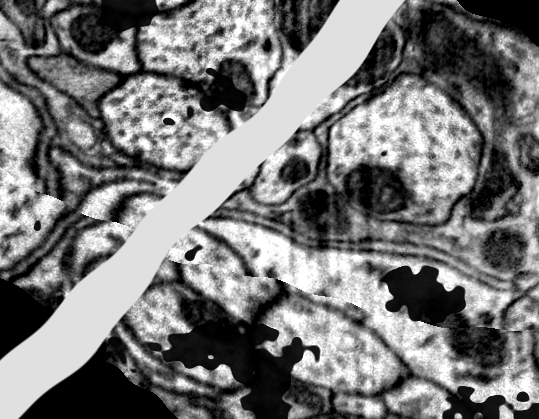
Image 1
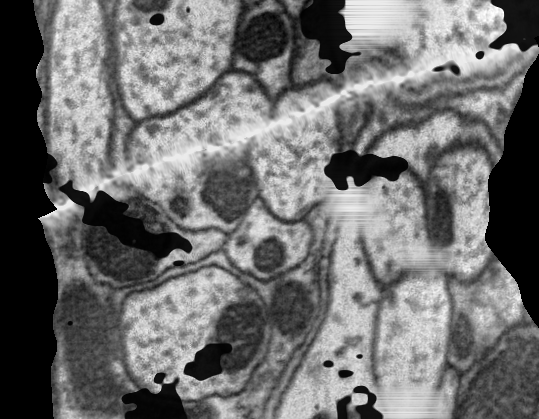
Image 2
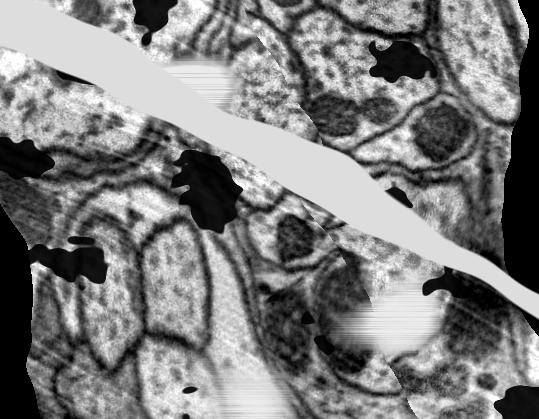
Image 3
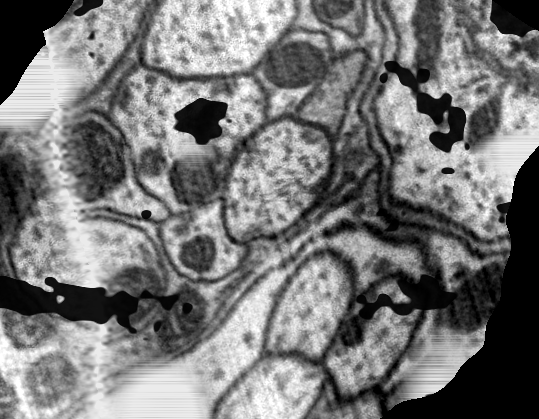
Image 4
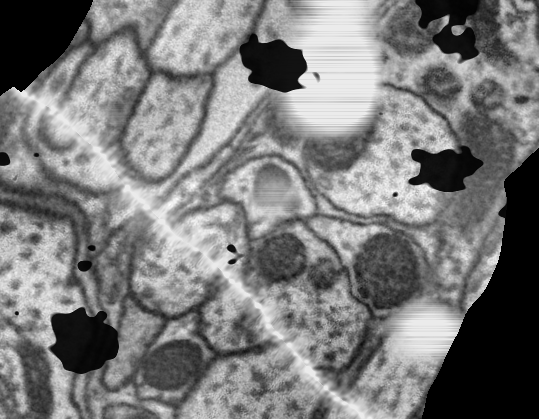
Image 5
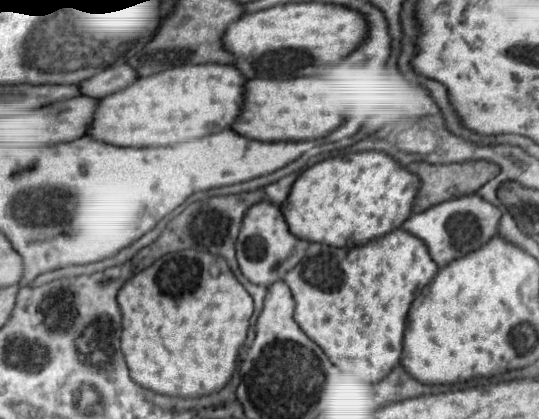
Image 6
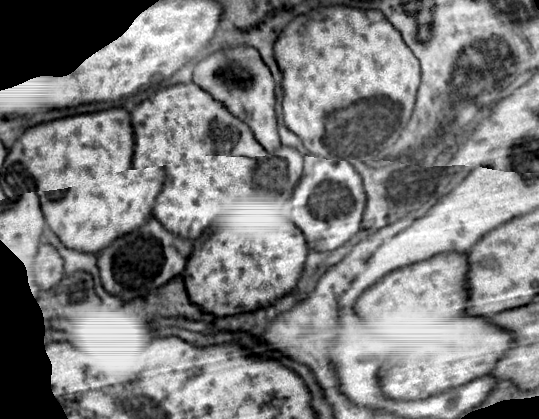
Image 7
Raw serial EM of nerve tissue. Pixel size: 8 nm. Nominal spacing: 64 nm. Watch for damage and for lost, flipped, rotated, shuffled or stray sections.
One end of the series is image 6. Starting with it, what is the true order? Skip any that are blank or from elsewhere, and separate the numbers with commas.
6, 1, 2, 4, 5, 3, 7

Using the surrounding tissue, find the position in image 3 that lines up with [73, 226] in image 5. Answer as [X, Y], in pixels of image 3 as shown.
[135, 139]

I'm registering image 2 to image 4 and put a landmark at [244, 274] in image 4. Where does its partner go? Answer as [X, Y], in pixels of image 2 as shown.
[320, 245]

